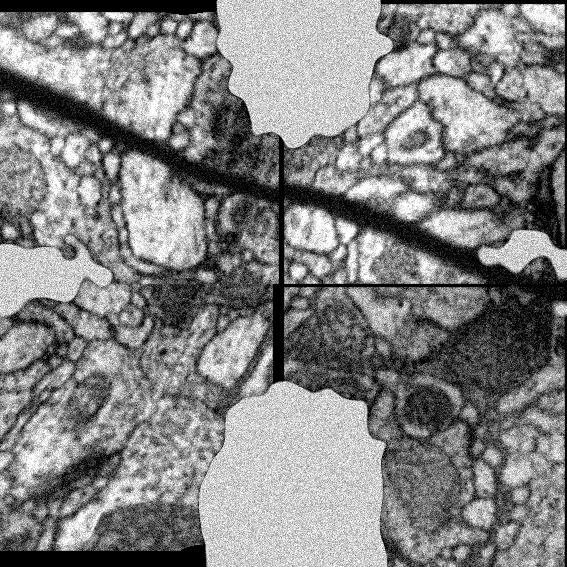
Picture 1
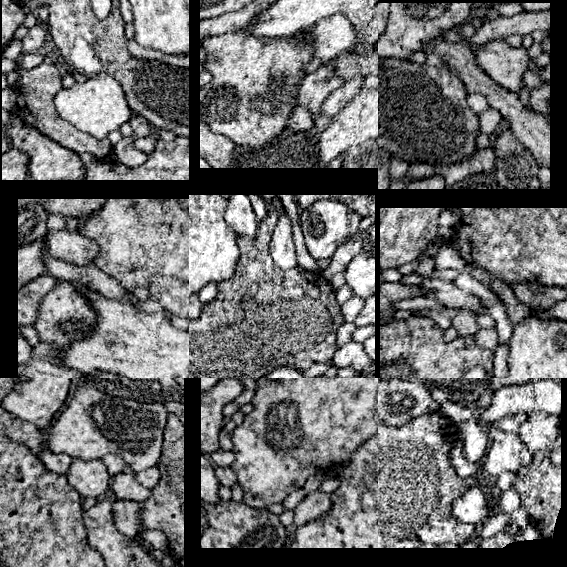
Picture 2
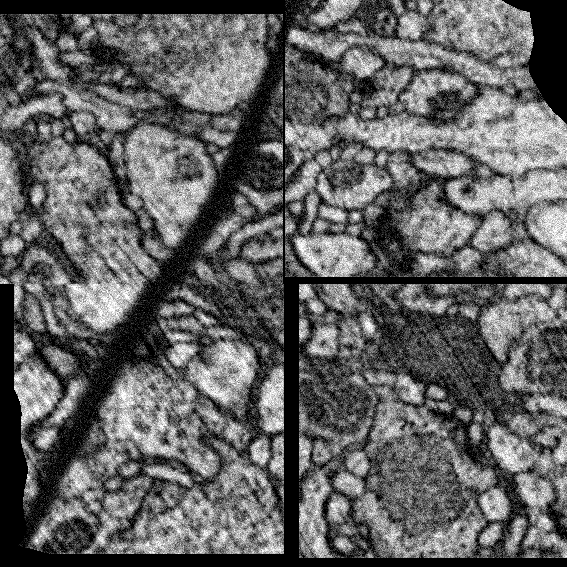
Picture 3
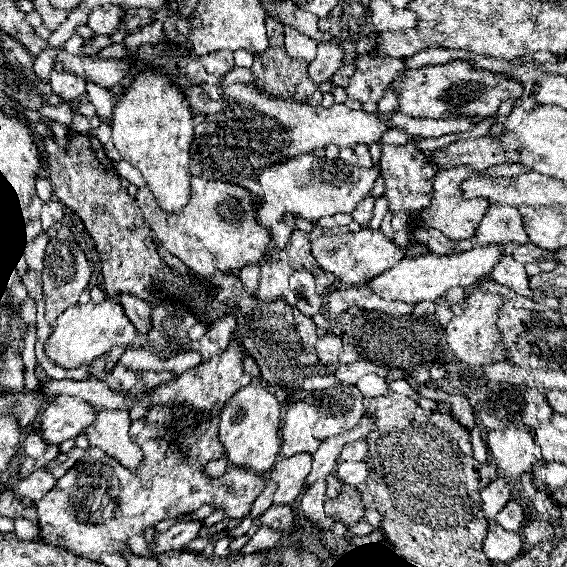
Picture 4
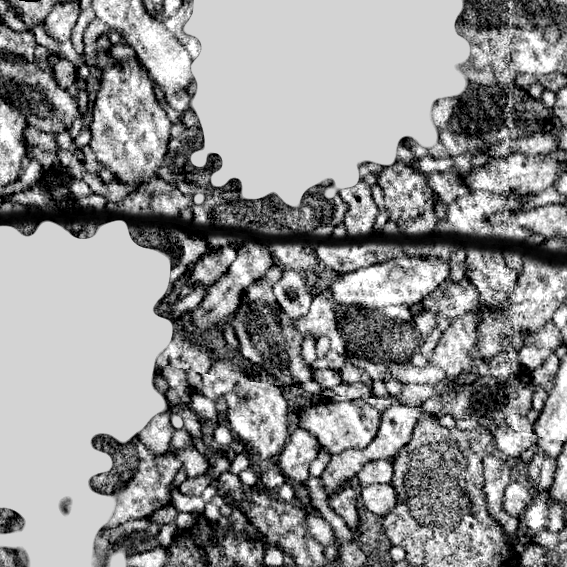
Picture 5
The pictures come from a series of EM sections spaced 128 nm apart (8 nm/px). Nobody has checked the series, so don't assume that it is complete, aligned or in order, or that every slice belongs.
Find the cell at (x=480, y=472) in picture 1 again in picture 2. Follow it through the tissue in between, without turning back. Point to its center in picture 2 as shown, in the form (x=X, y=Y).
(x=466, y=470)

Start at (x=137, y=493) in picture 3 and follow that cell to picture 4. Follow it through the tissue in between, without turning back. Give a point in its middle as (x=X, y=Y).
(x=178, y=538)

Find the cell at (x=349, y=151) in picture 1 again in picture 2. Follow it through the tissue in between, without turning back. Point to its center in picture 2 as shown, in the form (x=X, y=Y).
(x=350, y=355)

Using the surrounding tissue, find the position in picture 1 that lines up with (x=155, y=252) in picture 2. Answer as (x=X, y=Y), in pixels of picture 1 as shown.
(x=512, y=54)

